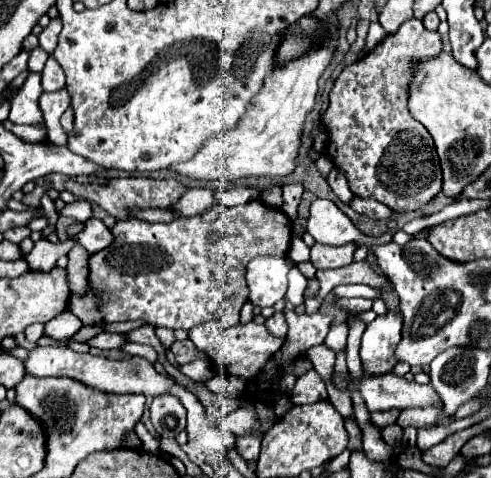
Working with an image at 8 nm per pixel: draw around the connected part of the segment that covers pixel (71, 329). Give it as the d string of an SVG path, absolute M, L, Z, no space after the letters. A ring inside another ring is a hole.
M63 311L61 315L57 315L55 319L51 319L45 325L43 335L51 337L55 341L69 341L79 329L81 329L81 321L77 317L73 317L73 313Z

